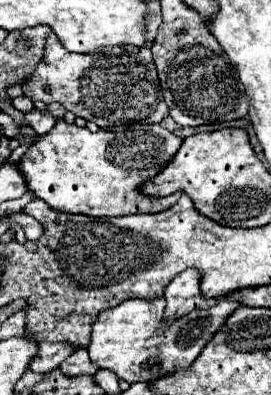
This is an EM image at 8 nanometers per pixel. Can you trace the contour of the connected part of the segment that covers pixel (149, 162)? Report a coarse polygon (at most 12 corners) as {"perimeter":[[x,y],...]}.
{"perimeter":[[63,119],[21,157],[61,213],[159,213],[141,195],[177,153],[165,127],[91,133]]}

